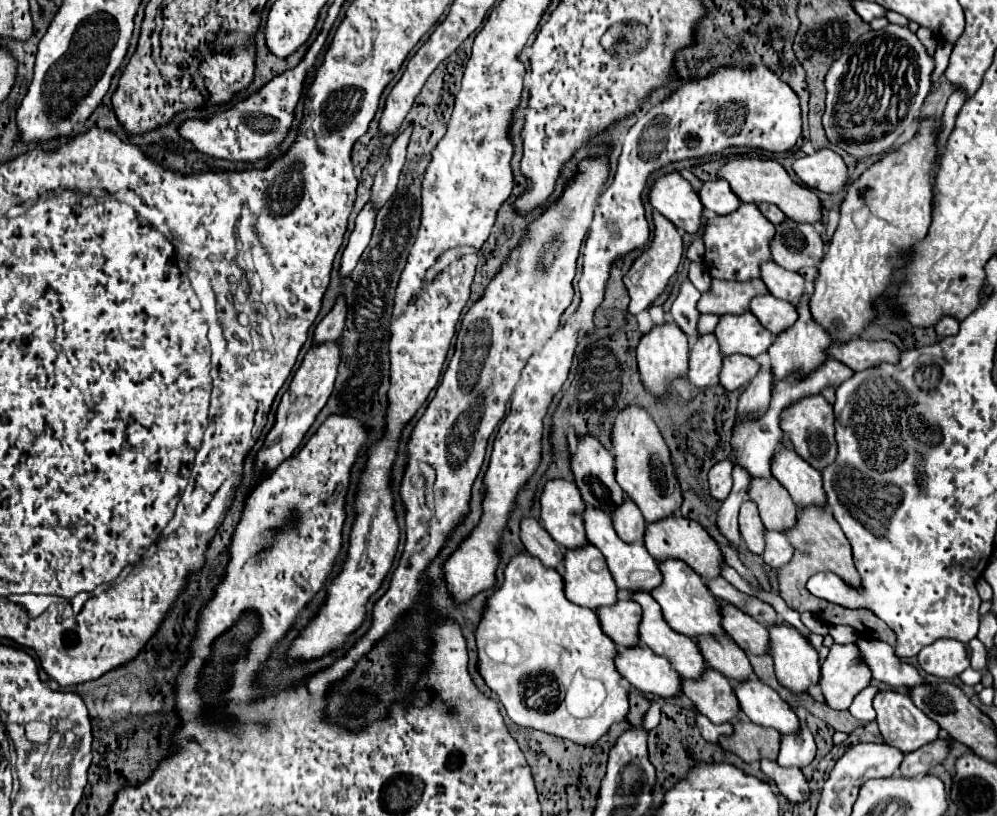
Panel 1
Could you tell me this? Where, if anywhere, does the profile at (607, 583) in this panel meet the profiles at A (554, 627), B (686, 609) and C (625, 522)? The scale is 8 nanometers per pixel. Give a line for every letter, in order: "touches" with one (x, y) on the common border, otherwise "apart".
A: touches (570, 600)
B: apart
C: apart

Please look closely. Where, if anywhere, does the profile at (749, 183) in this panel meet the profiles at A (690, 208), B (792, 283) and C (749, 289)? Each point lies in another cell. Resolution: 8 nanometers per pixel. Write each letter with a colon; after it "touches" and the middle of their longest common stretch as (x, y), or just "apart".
A: apart
B: apart
C: apart

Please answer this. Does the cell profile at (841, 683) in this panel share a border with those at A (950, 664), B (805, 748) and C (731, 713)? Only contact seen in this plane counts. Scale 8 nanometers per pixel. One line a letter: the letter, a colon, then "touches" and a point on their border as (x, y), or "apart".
A: apart
B: apart
C: apart

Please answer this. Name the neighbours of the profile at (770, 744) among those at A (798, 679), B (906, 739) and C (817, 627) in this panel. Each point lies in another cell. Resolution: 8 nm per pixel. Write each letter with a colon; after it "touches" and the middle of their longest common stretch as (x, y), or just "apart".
A: apart
B: apart
C: apart

